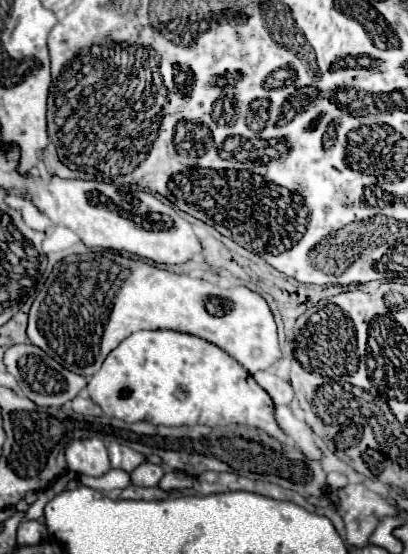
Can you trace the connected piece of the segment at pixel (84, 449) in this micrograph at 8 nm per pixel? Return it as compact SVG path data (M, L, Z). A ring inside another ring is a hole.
M84 438L72 442L66 448L66 462L70 470L86 476L102 476L110 470L108 450L100 438Z

